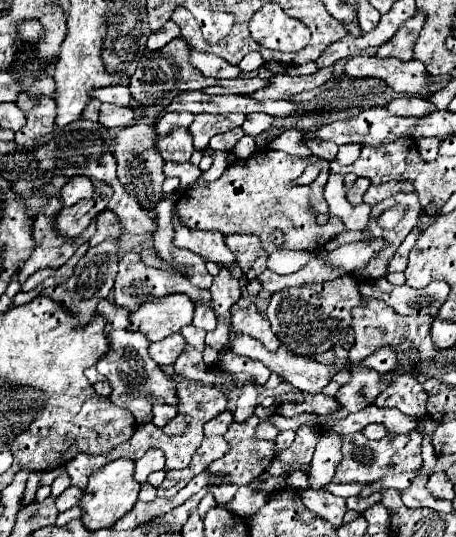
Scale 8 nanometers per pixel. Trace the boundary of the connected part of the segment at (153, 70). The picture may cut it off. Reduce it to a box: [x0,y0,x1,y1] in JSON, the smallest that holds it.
[128,38,216,110]

